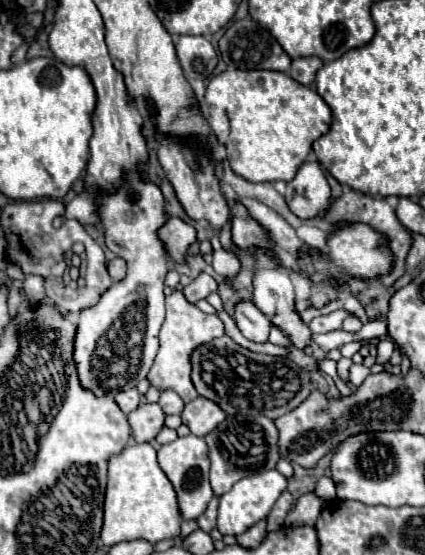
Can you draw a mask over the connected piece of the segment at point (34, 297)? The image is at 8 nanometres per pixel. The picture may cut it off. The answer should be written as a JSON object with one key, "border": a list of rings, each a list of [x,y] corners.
{"border":[[[26,276],[22,280],[22,296],[24,296],[24,300],[28,300],[32,304],[38,304],[38,302],[46,300],[44,280],[40,276]]]}

